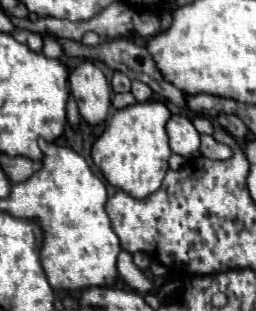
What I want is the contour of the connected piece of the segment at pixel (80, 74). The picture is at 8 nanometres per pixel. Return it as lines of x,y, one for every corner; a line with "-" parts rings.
90,60
70,72
70,90
88,124
100,124
110,112
110,86
104,72

